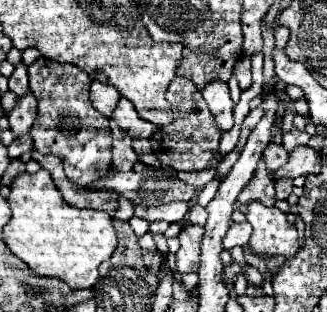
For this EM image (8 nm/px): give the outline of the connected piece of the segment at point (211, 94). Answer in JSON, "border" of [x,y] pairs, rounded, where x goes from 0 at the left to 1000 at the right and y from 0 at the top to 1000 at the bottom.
{"border":[[[645,260],[621,279],[621,311],[633,324],[633,343],[657,369],[664,401],[676,420],[700,420],[713,407],[713,324],[700,304],[700,279],[688,260]]]}

